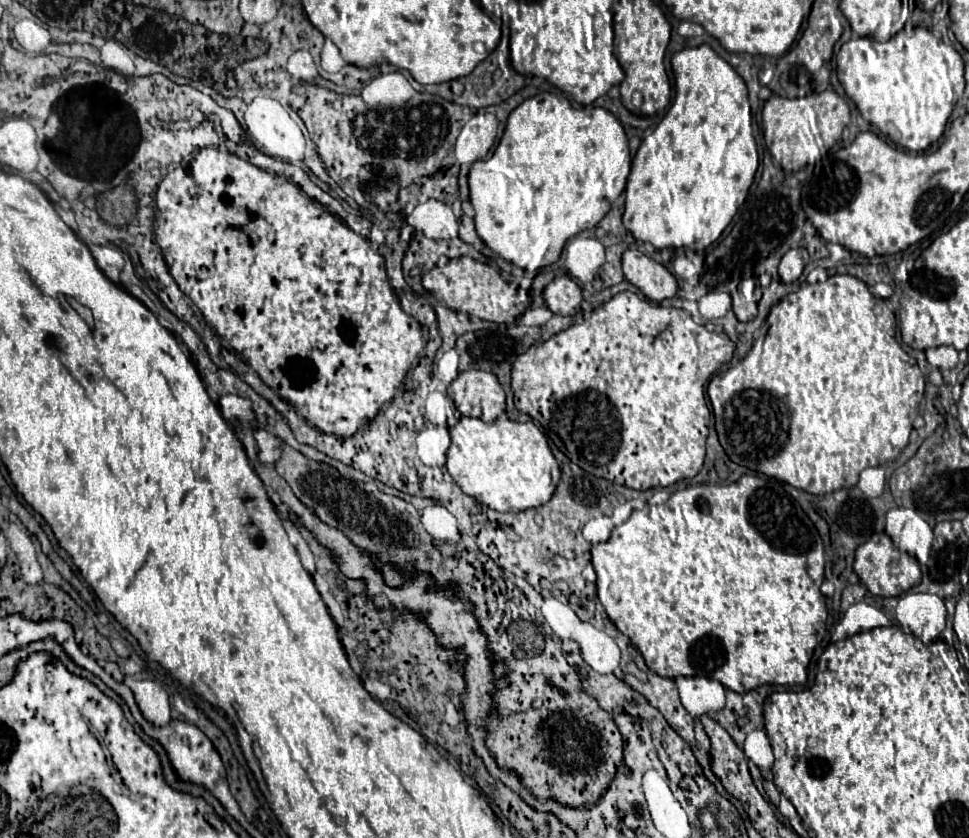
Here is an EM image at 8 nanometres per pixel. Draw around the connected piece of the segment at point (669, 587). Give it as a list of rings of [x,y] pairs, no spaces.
[[[742,475],[736,483],[730,485],[690,485],[682,491],[672,493],[666,503],[646,505],[642,511],[632,511],[626,523],[612,529],[612,535],[606,543],[592,547],[592,565],[598,575],[598,599],[618,631],[624,633],[640,649],[648,669],[662,677],[698,675],[716,679],[736,693],[746,693],[760,685],[806,683],[812,653],[827,634],[825,627],[828,609],[820,591],[820,585],[824,581],[824,563],[824,545],[814,523],[806,517],[802,507],[790,499],[782,483],[766,475]]]

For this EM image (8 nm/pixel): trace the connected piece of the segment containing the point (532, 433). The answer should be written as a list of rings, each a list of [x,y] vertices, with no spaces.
[[[500,415],[492,423],[474,417],[460,417],[450,429],[452,445],[448,449],[448,473],[460,489],[478,503],[496,511],[524,511],[550,501],[556,483],[552,475],[560,475],[560,467],[543,431],[532,421],[518,423]]]

